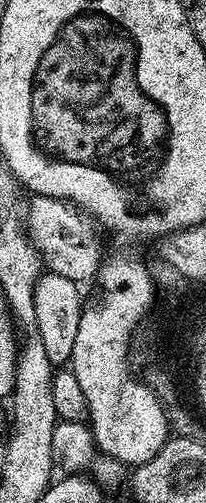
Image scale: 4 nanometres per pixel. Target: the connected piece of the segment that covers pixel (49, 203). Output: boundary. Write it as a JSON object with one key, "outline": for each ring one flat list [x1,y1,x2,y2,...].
{"outline":[[34,195,29,198,26,206,24,224,31,241,38,249,43,266,49,272,59,273,77,283,93,282,97,278,98,267,104,260,104,254,102,241,98,238,99,226,89,213,68,201]]}

